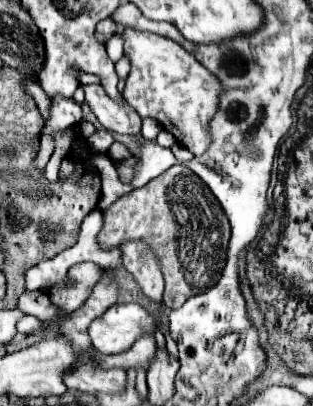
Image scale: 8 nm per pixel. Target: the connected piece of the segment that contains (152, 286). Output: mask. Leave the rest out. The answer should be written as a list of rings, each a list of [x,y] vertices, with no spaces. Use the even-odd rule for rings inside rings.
[[[134,241],[134,243],[122,243],[124,251],[124,267],[126,271],[134,277],[136,285],[140,291],[154,303],[160,303],[162,293],[164,293],[164,277],[158,271],[158,263],[150,261],[142,251],[144,243]]]

